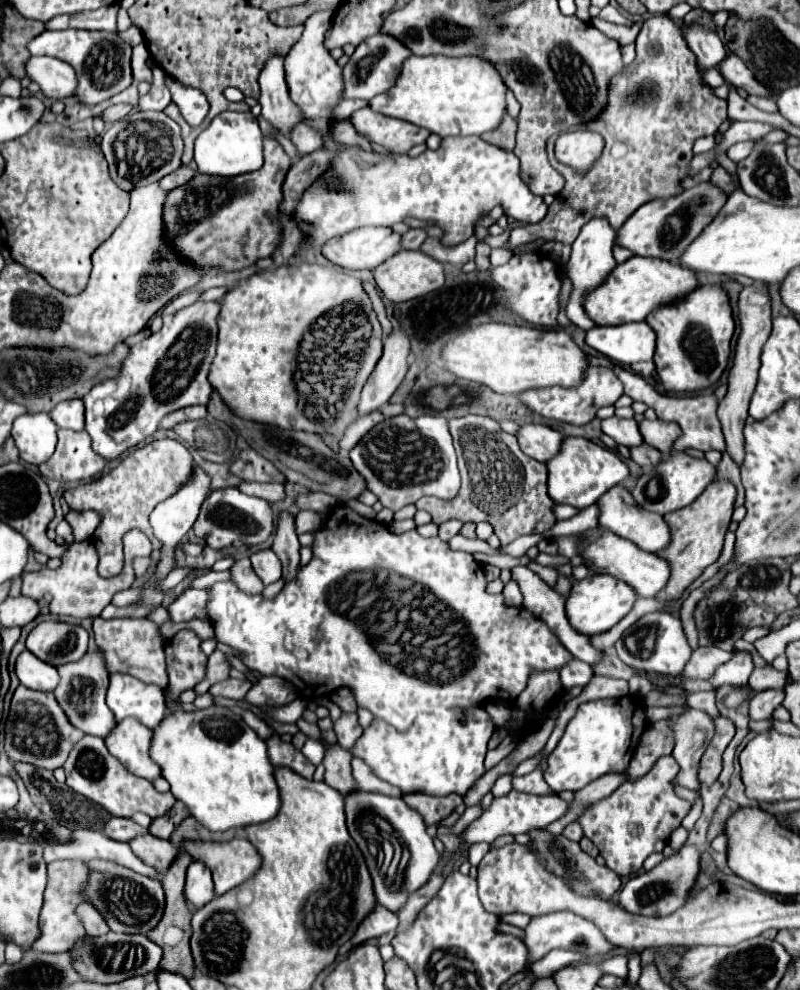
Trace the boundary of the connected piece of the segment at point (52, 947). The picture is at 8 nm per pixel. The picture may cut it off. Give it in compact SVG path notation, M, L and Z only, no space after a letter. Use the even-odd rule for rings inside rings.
M57 860L47 866L47 888L45 888L45 902L43 910L39 916L39 926L41 926L41 938L33 944L33 950L39 952L67 952L73 948L73 944L81 938L85 938L85 928L81 918L75 914L75 908L85 902L85 884L89 882L89 866L87 862L81 860Z

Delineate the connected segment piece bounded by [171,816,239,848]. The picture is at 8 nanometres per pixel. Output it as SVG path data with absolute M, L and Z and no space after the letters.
M189 816L189 818L185 818L185 820L181 822L181 826L173 832L171 842L181 848L181 844L179 844L181 840L221 840L221 842L223 842L223 840L231 840L231 838L235 838L235 836L239 836L239 830L229 830L229 832L217 832L217 834L213 834L213 832L207 830L205 826L199 826L193 816Z

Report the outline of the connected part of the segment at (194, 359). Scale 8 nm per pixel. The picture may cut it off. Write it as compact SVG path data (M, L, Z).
M201 302L179 310L173 316L163 316L163 328L149 338L141 340L135 346L129 346L129 356L123 360L119 374L115 378L107 378L93 386L93 390L83 398L85 402L85 430L93 440L93 450L105 456L105 460L115 460L125 450L137 446L145 438L157 432L161 418L173 410L193 406L193 404L207 404L211 398L213 388L207 382L207 372L211 360L215 358L217 346L217 302Z

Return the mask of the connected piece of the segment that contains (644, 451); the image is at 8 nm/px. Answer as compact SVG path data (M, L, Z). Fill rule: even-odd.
M641 444L641 446L631 448L631 460L637 462L641 468L657 466L661 462L661 452L649 444Z

